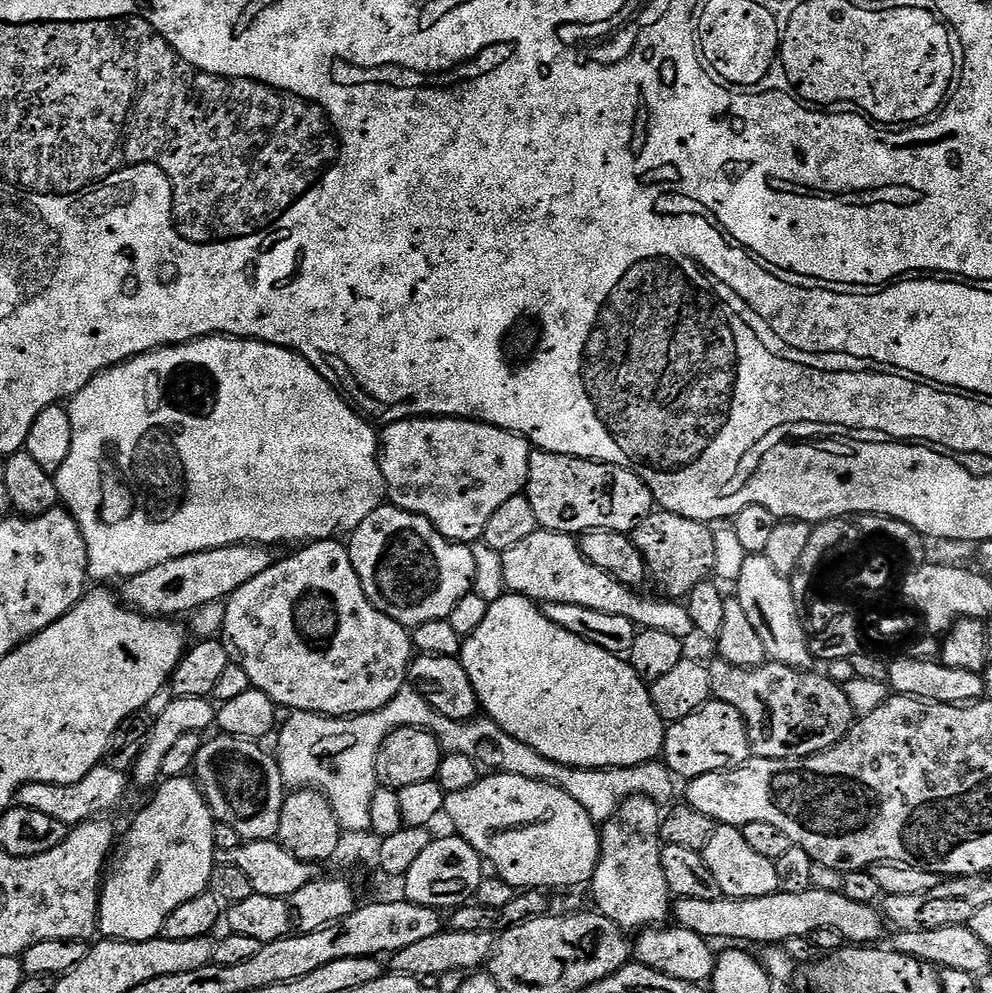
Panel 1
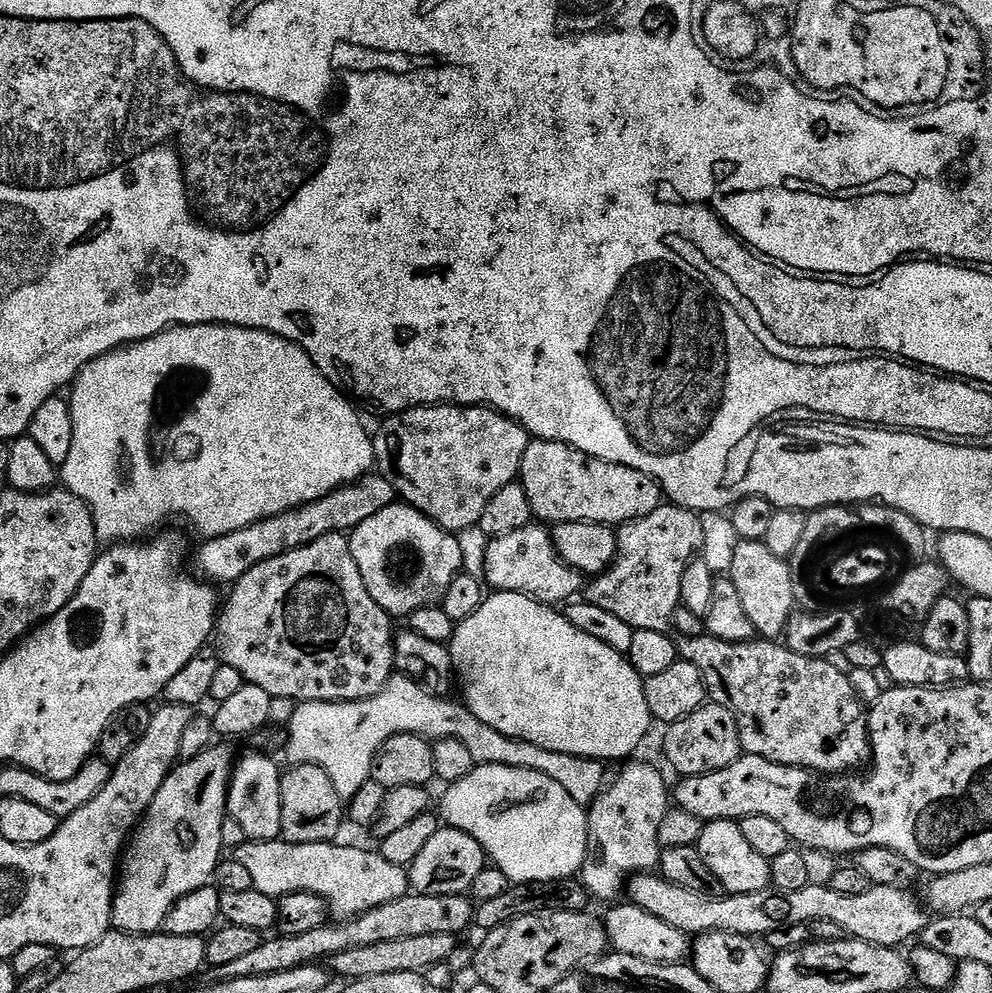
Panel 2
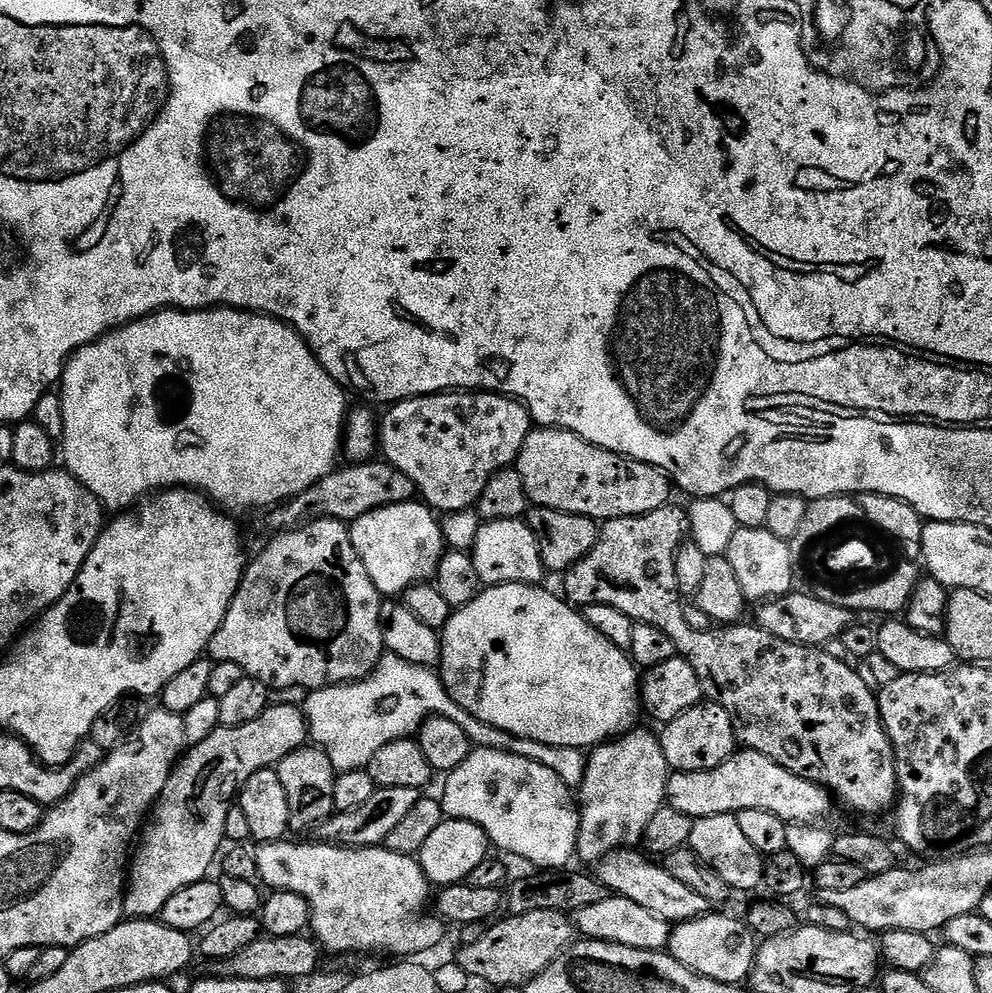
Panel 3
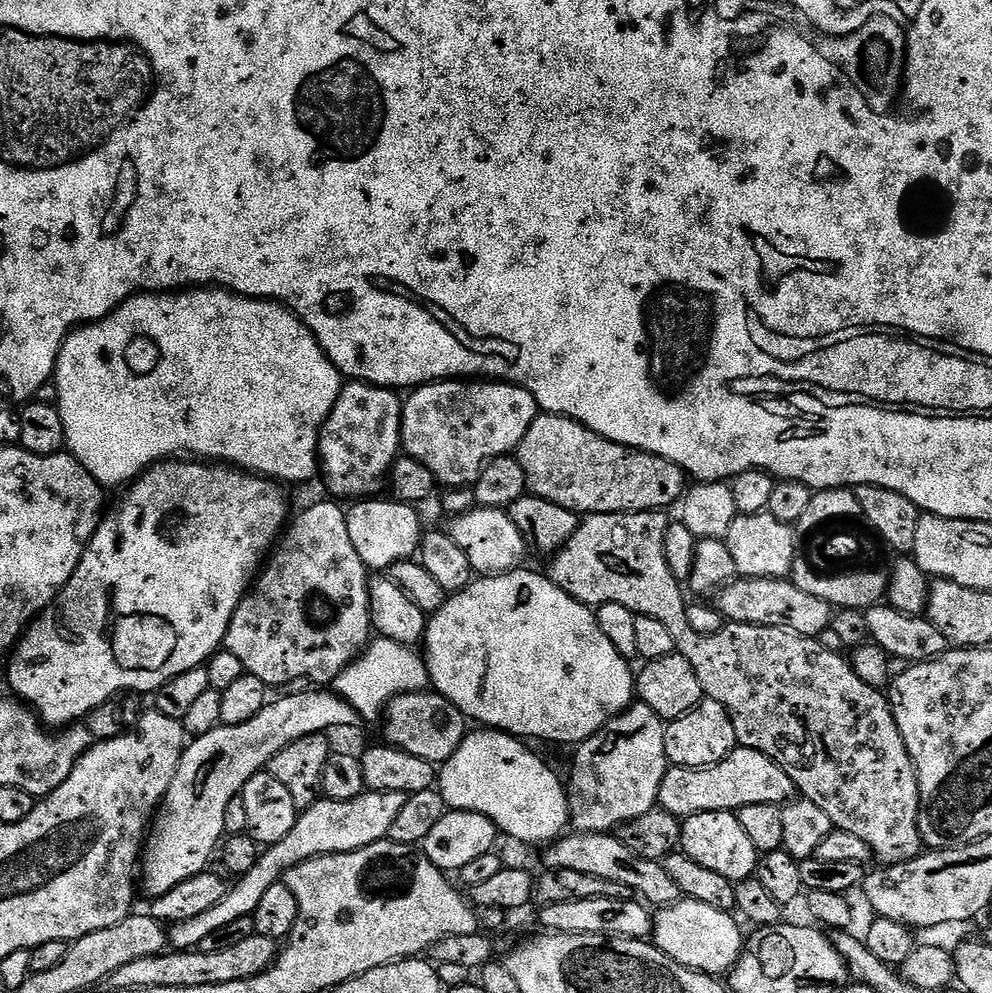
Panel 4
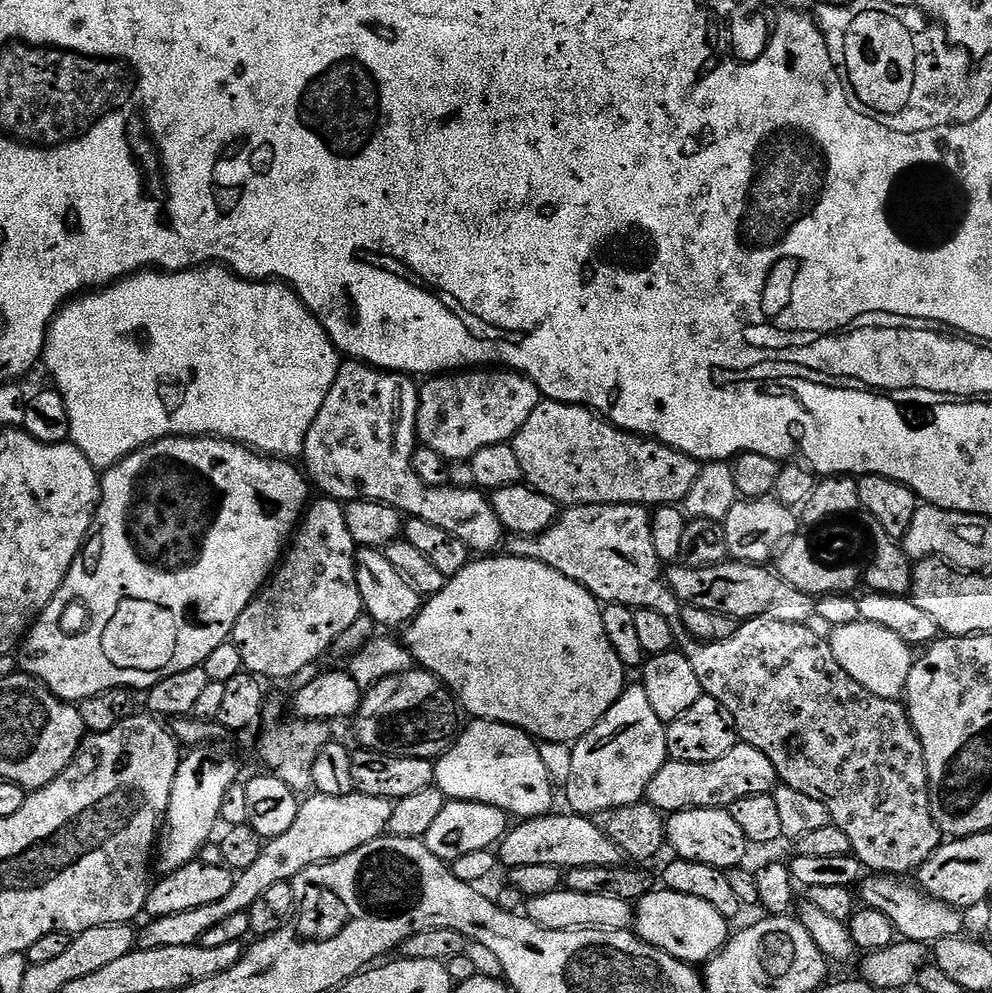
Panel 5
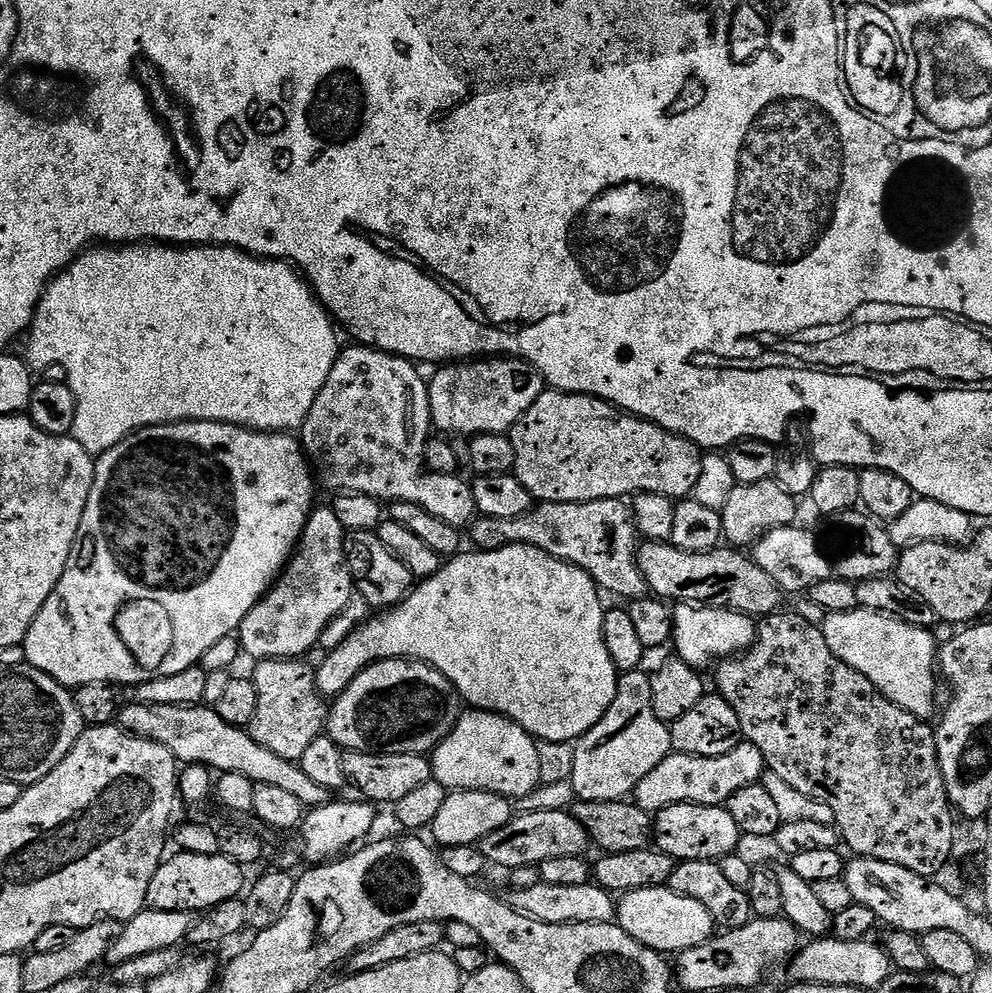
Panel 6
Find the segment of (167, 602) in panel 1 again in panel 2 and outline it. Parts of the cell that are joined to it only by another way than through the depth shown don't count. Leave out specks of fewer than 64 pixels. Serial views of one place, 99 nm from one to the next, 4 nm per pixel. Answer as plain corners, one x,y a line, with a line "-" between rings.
369,474
362,477
361,480
355,480
353,484
345,484
344,487
334,490
314,502
303,504
301,508
296,508
293,512
283,512
274,518
254,522
242,530
234,530
225,536
205,539
201,543
204,545
196,552
195,575
205,582
231,586
235,584
238,578
242,578
242,574
246,574
246,570
254,570
254,566
258,566
258,562
266,562
278,554
306,546
326,534
334,534
335,532
341,534
351,533
353,528
358,527
362,522
366,522
366,518
374,518
374,514
378,514
378,510
386,510
386,506
397,503
397,500
398,497
394,486
388,479
379,474

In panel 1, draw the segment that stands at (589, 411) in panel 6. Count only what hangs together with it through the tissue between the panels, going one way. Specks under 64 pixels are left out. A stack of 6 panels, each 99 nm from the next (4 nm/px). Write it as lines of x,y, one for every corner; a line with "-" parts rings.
533,450
530,454
530,462
528,463
528,479
526,481
526,495
530,498
530,506
534,506
534,518
538,518
540,528
549,532
566,532
569,534
583,534
593,532
596,528
605,528
611,532
627,532
635,533
636,528
644,519
654,511
654,501
652,499
652,491
650,486
646,486
646,482
638,474
634,474
629,468
622,466
614,466
613,464
601,464
599,460
583,460
577,456
567,456
566,454
554,454
553,452
542,452

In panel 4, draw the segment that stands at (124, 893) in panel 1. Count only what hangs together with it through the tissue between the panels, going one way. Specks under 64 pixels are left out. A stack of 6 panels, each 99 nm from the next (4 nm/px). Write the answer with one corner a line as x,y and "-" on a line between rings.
312,690
316,692
292,692
289,696
269,699
250,722
242,722
242,726
226,726
220,724
208,733
195,737
185,747
178,770
174,774
174,782
170,782
170,790
154,817
154,823
146,836
146,843
142,849
142,892
148,898
155,898
167,894
178,886
178,882
186,882
186,878
194,878
199,872
205,871
214,859
212,851
219,849
224,836
224,819
226,806
235,796
241,795
254,774
265,771
269,762
290,742
298,742
298,738
319,736
331,733
331,728
361,727
360,713
347,704
331,690

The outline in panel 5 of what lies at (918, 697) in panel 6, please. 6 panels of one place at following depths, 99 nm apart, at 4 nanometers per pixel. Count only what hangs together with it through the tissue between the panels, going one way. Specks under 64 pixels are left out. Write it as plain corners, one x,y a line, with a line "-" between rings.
865,620
831,629
830,643
834,658
838,658
838,666
842,666
842,670
846,670
854,682
866,686
870,694
895,701
903,697
914,663
913,645
902,642
902,638
898,638
898,634
893,634
891,630
886,630
886,626
874,626

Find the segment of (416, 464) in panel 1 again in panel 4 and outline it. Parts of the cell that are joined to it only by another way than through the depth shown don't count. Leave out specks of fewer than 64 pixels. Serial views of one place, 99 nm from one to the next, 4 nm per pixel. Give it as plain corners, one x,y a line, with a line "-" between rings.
468,378
435,380
432,384
420,385
420,387
415,389
409,396
412,397
410,397
409,400
405,399
403,401
402,415
400,417
400,443
403,451
407,453
407,455
413,456
418,462
422,462
422,466
426,466
426,470
430,470
430,474
434,474
437,485
443,486
445,489
466,488
475,485
480,471
494,458
515,453
522,442
522,438
526,438
526,430
530,430
530,426
538,415
538,409
534,402
534,394
530,394
530,390
526,390
517,384
505,384
501,381
489,380
487,378
480,378
475,382

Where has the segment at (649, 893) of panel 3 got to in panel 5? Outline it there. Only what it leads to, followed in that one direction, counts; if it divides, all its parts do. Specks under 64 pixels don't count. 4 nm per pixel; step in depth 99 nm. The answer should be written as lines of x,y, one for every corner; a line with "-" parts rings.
549,814
546,816
534,816
530,820
520,820
509,827
508,833
498,845
498,860
501,865
505,864
505,869
511,870
518,866
554,866
561,870
577,868
578,866
606,866
615,868
625,863
624,852
602,830
598,830
595,819
587,816
556,816

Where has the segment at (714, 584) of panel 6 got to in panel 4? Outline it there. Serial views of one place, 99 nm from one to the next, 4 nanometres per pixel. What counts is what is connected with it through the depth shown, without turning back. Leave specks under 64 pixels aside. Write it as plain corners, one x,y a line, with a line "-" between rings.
749,576
737,578
731,584
725,584
719,589
716,598
717,600
714,600
716,611
724,617
725,621
732,623
733,620
737,626
753,624
763,628
786,628
790,632
797,632
799,636
820,638
823,637
823,632
829,631
832,623
833,609
826,602
822,602
822,598
813,598
811,594
798,590
798,586
794,586
788,578
750,578

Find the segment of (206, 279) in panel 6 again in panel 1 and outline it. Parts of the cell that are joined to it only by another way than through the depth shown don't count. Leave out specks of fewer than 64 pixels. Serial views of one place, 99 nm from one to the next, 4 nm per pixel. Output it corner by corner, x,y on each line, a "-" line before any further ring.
204,336
200,340
192,340
188,344
172,344
169,348
155,348
152,352
136,356
133,360
124,360
122,363
115,364
114,367
97,374
77,396
72,397
67,405
67,410
70,414
70,426
74,430
74,442
70,442
70,455
66,457
66,462
62,462
60,469
54,473
54,479
60,495
59,503
67,508
70,515
80,524
84,540
88,544
88,574
96,582
112,582
108,580
116,579
119,581
121,578
137,576
142,574
142,570
150,570
154,566
162,566
162,562
170,562
170,558
182,558
186,554
194,554
202,550
214,550
231,544
263,544
265,546
292,544
291,546
303,546
314,540
331,540
337,534
340,534
336,532
351,534
375,508
381,507
382,504
384,479
380,473
377,429
372,429
375,427
337,392
333,384
326,382
326,378
322,378
322,374
318,374
318,370
314,370
314,366
305,356
299,356
297,352
291,352
290,349
277,344
267,344
261,340
242,340
234,336

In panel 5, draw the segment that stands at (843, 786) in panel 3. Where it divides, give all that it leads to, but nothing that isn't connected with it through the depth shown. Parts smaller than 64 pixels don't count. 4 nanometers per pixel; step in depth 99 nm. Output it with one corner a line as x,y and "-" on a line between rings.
574,504
565,507
563,511
557,515
556,521
542,534
538,534
537,536
509,535
506,540
506,552
509,556
537,560
546,566
550,566
554,570
558,570
558,574
566,574
566,578
570,578
574,582
581,584
591,596
596,597
596,599
600,601
601,605
621,604
633,610
645,608
646,610
654,610
658,614
662,614
662,618
671,620
679,651
684,653
684,656
690,662
690,666
694,666
694,675
698,677
698,682
702,686
704,695
714,698
718,702
722,702
722,706
726,706
726,710
730,710
730,714
734,714
737,737
739,737
743,743
762,750
762,754
766,754
770,758
770,762
774,762
777,777
779,777
787,787
793,788
794,790
802,790
802,794
810,794
810,798
818,798
818,802
828,805
828,809
832,815
832,823
838,826
838,830
842,830
842,834
846,834
846,838
850,838
850,842
852,843
851,855
855,856
869,873
887,874
897,878
907,877
907,872
908,875
915,873
917,868
921,868
923,864
928,861
930,854
934,854
936,849
940,847
942,843
942,833
938,830
938,826
930,814
930,794
928,793
926,758
922,754
922,742
914,730
911,718
908,717
907,707
905,707
903,703
895,700
878,698
874,694
870,694
870,690
866,690
866,686
854,682
854,678
850,678
850,674
846,674
846,670
842,670
842,666
838,666
838,658
834,658
831,643
829,643
825,637
823,640
823,638
812,629
812,626
808,624
778,622
778,618
756,616
752,620
743,621
743,623
733,631
732,635
726,637
725,640
709,640
705,642
696,639
695,636
691,636
687,628
684,627
683,619
681,619
682,605
680,601
676,599
676,595
672,593
671,588
669,588
667,579
662,575
662,562
658,558
658,554
654,554
652,517
649,509
645,507
645,505

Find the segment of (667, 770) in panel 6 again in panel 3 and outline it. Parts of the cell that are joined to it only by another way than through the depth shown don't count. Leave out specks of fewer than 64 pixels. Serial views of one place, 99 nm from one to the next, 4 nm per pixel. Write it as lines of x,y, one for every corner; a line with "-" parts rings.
737,750
722,766
714,766
714,770
672,772
668,778
666,804
691,820
714,818
714,814
735,816
742,810
770,810
770,814
778,814
778,818
789,825
816,826
831,814
834,797
827,788
778,766
778,762
766,758
766,754

